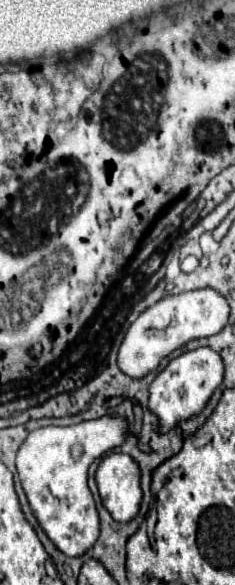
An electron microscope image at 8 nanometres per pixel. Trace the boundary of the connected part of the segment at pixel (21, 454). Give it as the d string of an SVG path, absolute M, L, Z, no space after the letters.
M104 416L66 428L48 426L32 430L18 450L16 470L32 514L52 544L70 558L88 552L100 534L98 512L86 484L88 466L106 450L124 444L124 440L126 422L120 416Z

